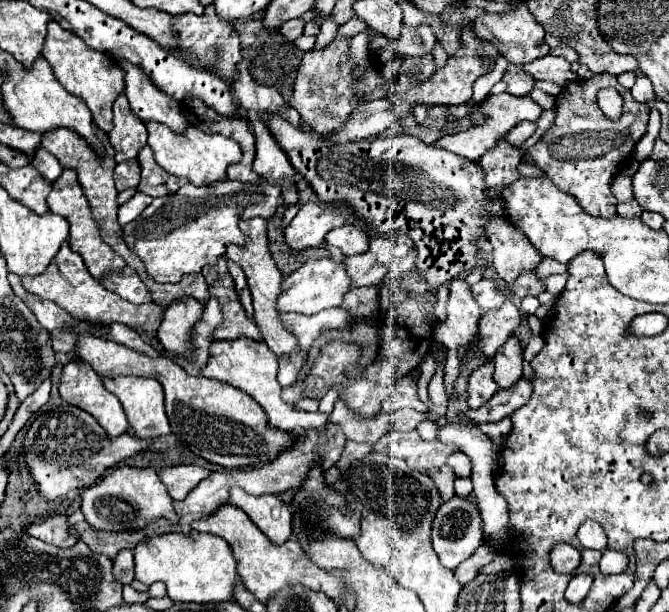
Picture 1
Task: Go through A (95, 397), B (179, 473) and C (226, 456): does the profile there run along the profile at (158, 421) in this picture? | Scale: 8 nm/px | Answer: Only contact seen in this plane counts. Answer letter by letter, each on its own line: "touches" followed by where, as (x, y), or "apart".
A: touches (119, 402)
B: apart
C: touches (161, 387)

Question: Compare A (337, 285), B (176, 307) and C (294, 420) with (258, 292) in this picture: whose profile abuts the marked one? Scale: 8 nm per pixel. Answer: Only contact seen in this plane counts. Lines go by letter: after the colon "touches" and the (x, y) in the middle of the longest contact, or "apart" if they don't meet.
A: touches (277, 297)
B: apart
C: touches (268, 347)

